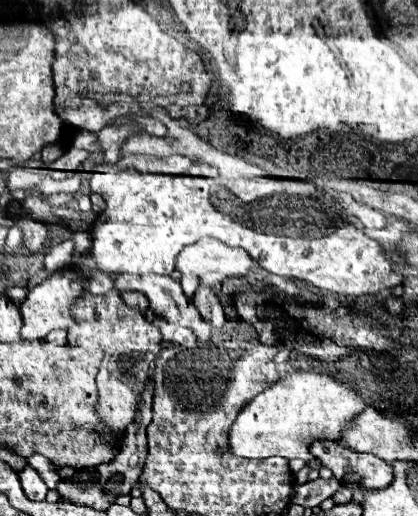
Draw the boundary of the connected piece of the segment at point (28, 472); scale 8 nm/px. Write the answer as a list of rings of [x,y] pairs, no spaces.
[[[26,466],[18,476],[20,476],[22,488],[24,488],[24,494],[28,496],[28,500],[44,500],[46,498],[48,488],[32,466]]]

